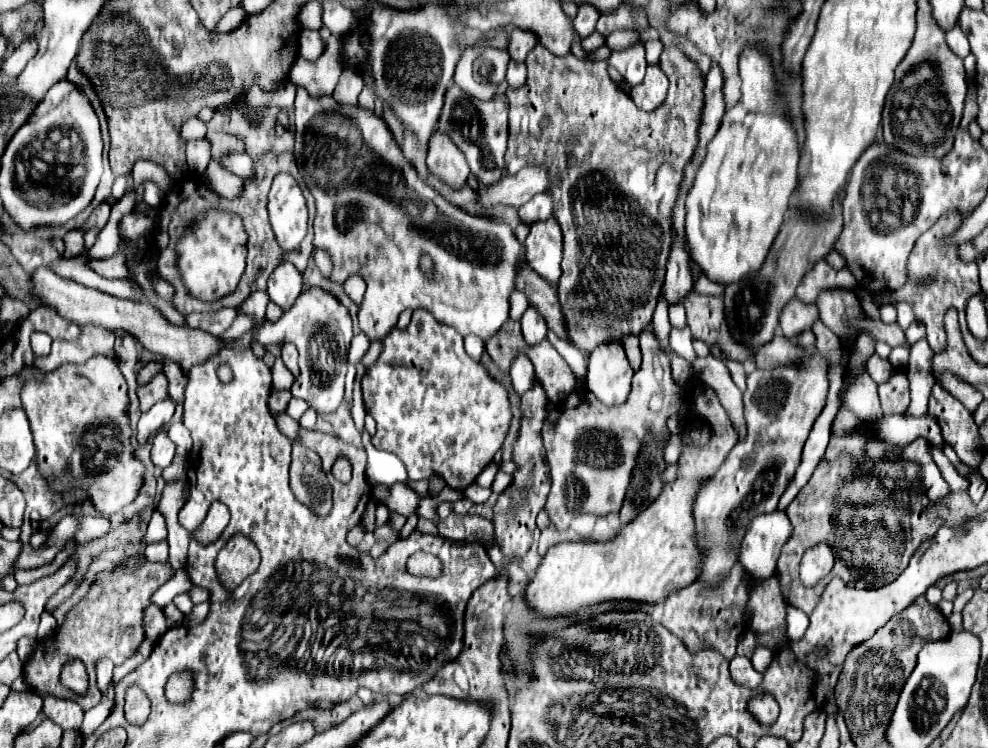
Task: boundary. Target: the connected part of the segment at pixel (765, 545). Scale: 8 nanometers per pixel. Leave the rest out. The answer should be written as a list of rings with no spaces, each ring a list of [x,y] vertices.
[[[786,511],[754,517],[740,547],[740,563],[752,577],[768,579],[776,571],[780,549],[792,537],[792,531],[794,525]]]

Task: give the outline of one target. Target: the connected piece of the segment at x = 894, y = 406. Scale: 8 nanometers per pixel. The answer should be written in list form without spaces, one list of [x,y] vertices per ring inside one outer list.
[[[906,369],[895,370],[890,381],[880,383],[878,387],[880,401],[884,405],[884,413],[904,413],[910,405],[909,381],[906,375]]]

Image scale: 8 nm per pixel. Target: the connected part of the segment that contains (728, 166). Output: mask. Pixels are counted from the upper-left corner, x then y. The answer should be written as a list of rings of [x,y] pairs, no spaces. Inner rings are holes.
[[[746,47],[740,57],[740,77],[742,77],[742,97],[728,109],[722,117],[722,125],[716,137],[708,145],[708,157],[696,175],[696,185],[688,195],[686,213],[686,237],[690,259],[702,269],[702,273],[720,285],[740,283],[750,273],[760,271],[766,255],[782,227],[784,215],[788,211],[790,195],[798,185],[798,141],[784,119],[784,103],[774,93],[774,79],[768,55],[754,47]]]

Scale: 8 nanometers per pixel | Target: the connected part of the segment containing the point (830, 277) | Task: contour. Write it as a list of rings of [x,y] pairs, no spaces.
[[[820,261],[816,263],[816,269],[812,269],[812,273],[806,273],[804,281],[800,283],[800,289],[796,289],[796,295],[806,303],[806,301],[814,301],[820,291],[832,291],[836,287],[854,289],[856,277],[848,267],[836,271],[826,261]]]

